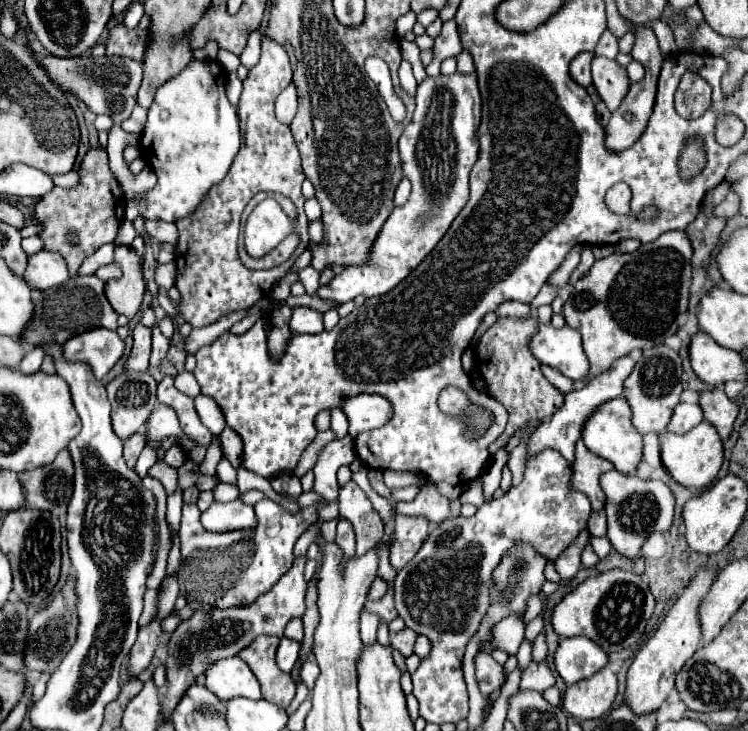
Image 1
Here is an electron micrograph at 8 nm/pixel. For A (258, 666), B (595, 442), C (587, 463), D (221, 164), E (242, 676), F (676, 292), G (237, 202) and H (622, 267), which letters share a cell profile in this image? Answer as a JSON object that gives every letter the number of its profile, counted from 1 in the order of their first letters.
{"A":1,"B":2,"C":3,"D":4,"E":5,"F":6,"G":7,"H":6}

